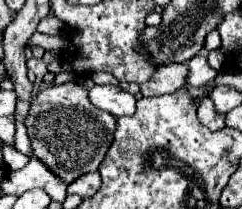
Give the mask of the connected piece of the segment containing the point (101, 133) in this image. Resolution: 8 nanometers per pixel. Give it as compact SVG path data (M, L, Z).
M76 82L42 88L32 98L28 116L24 120L32 144L32 156L38 158L50 172L56 172L56 176L60 176L60 180L66 184L78 180L82 174L98 170L106 150L112 144L114 124L116 118L90 104L88 90Z

